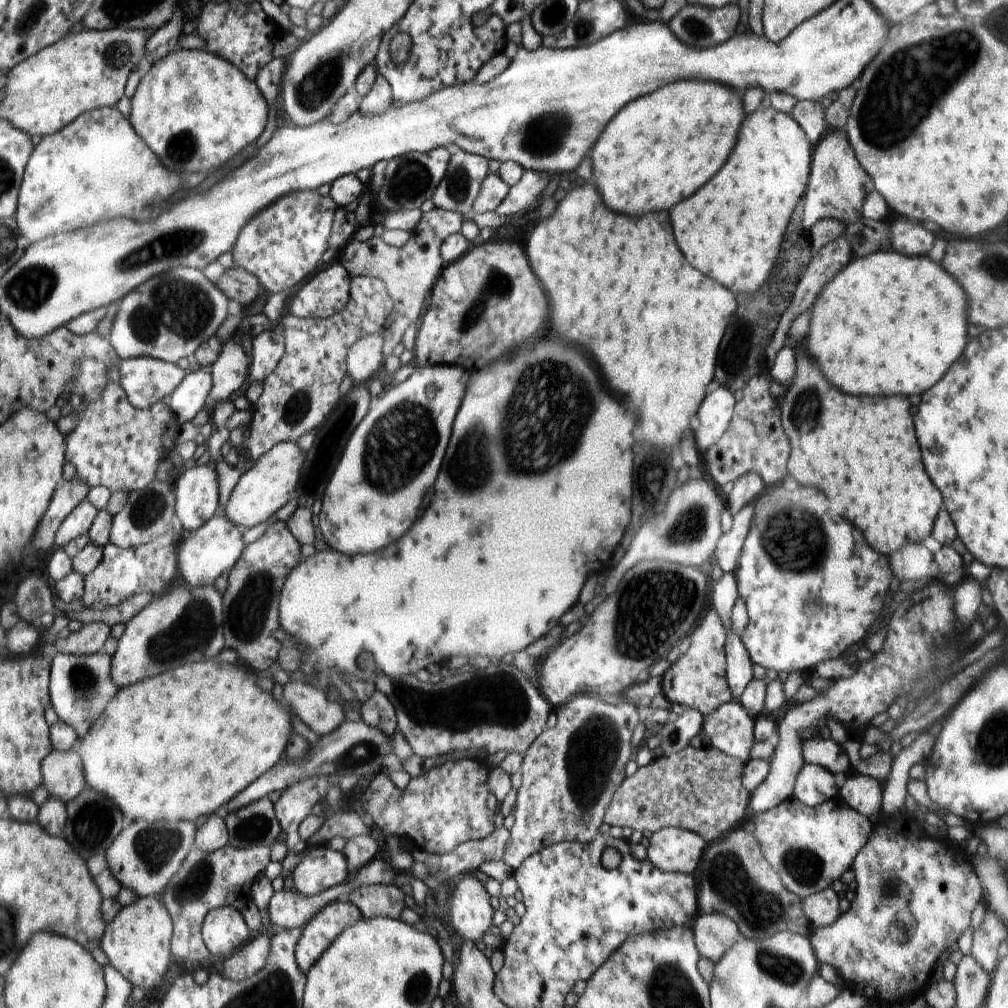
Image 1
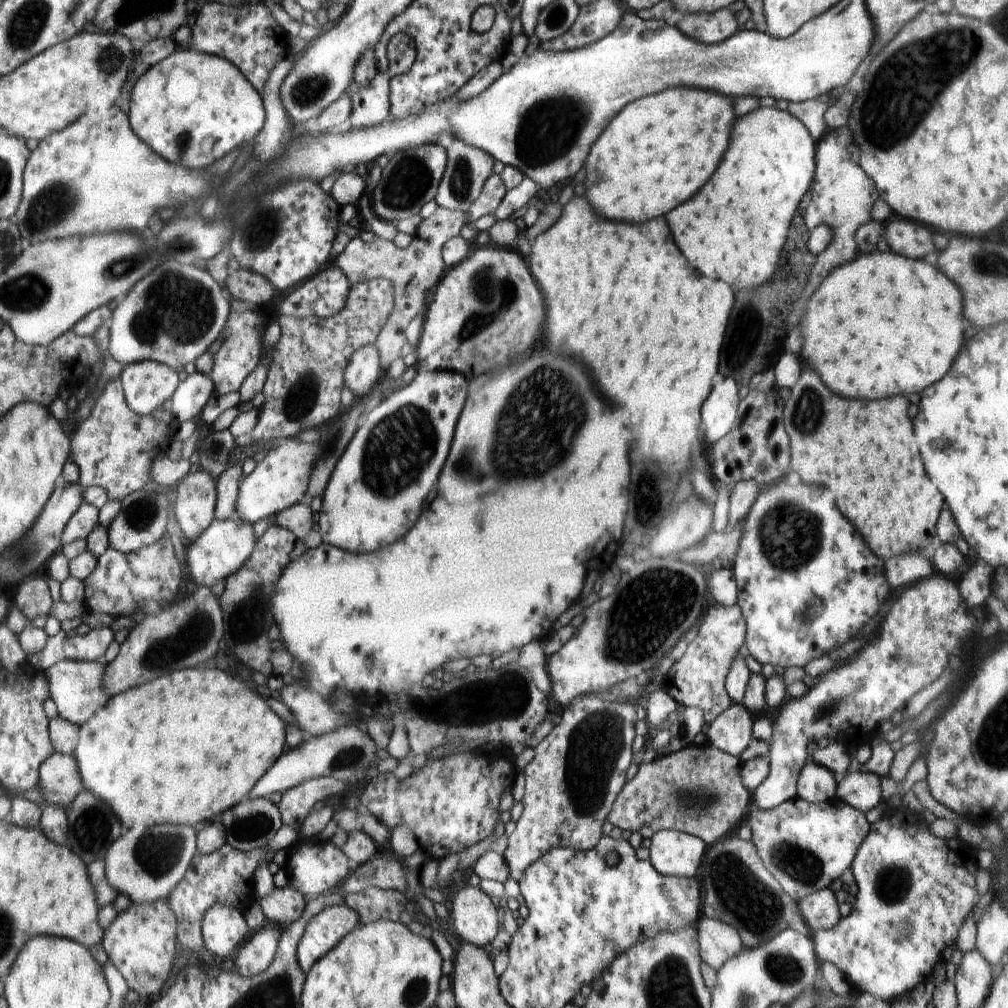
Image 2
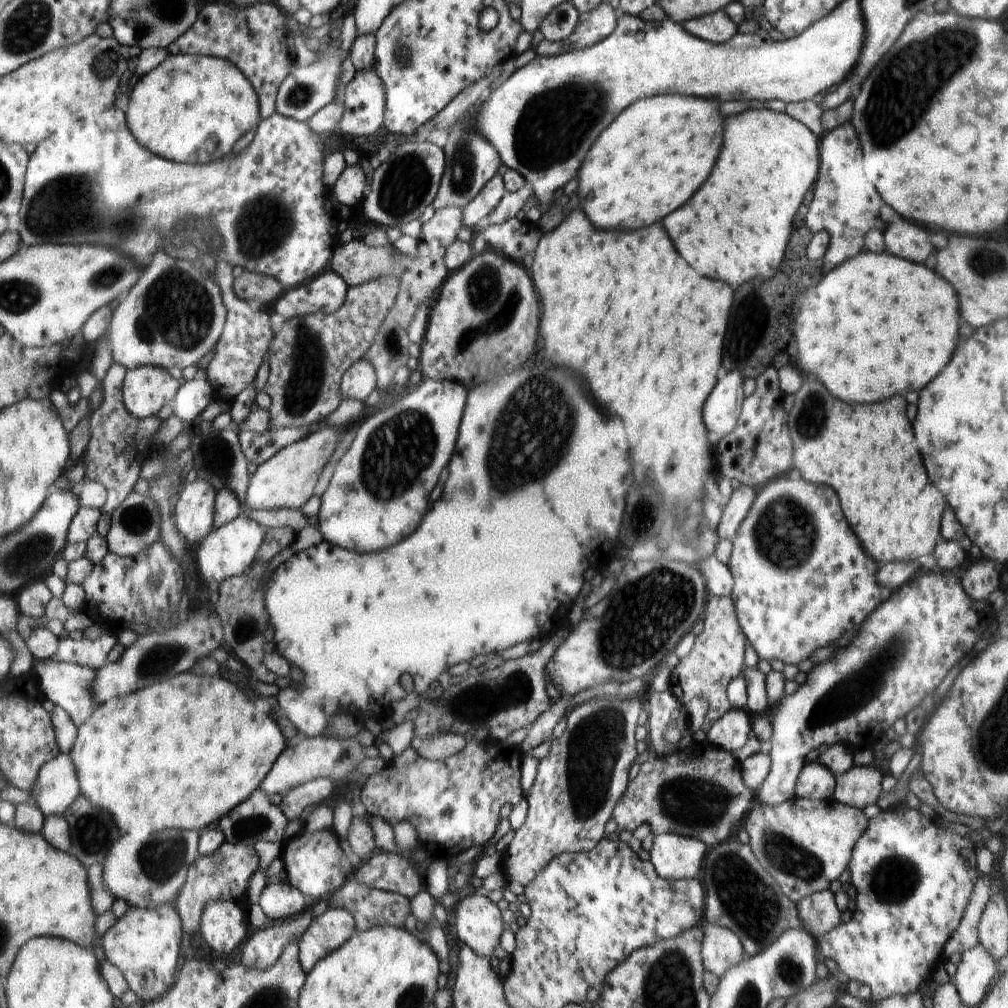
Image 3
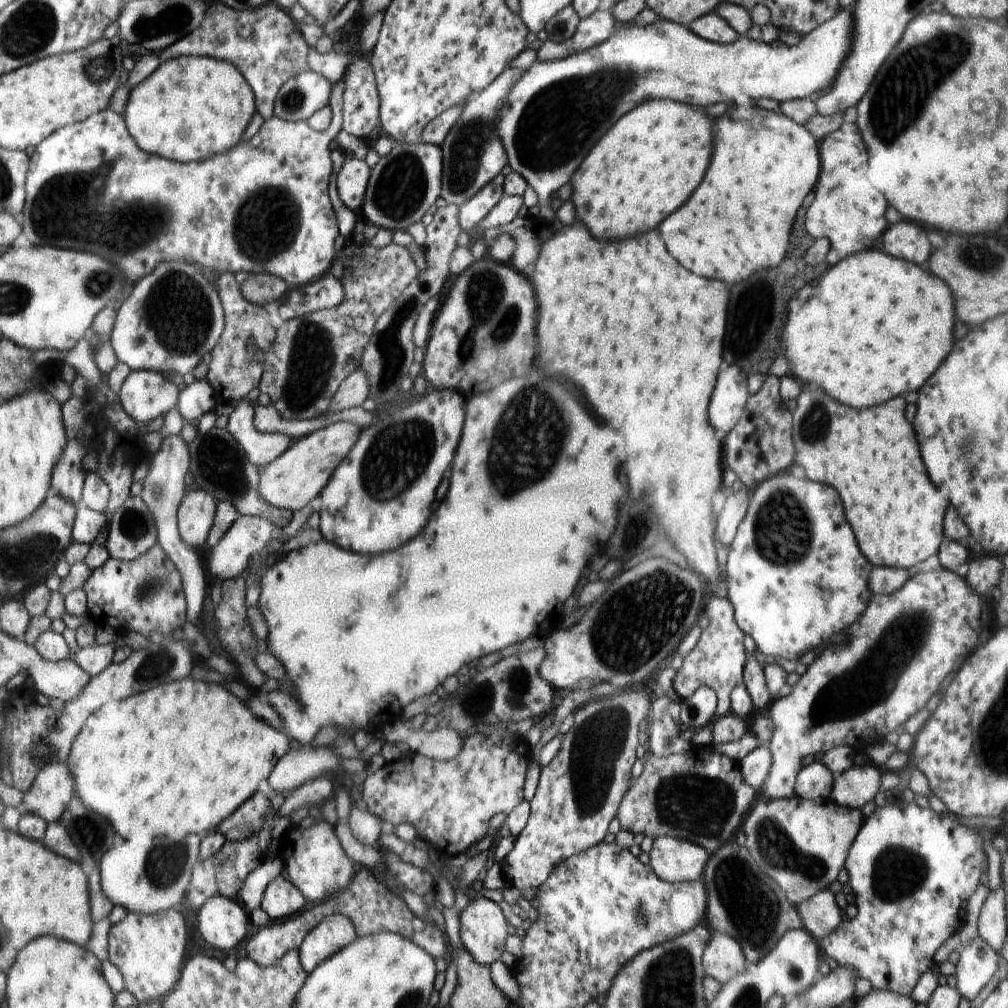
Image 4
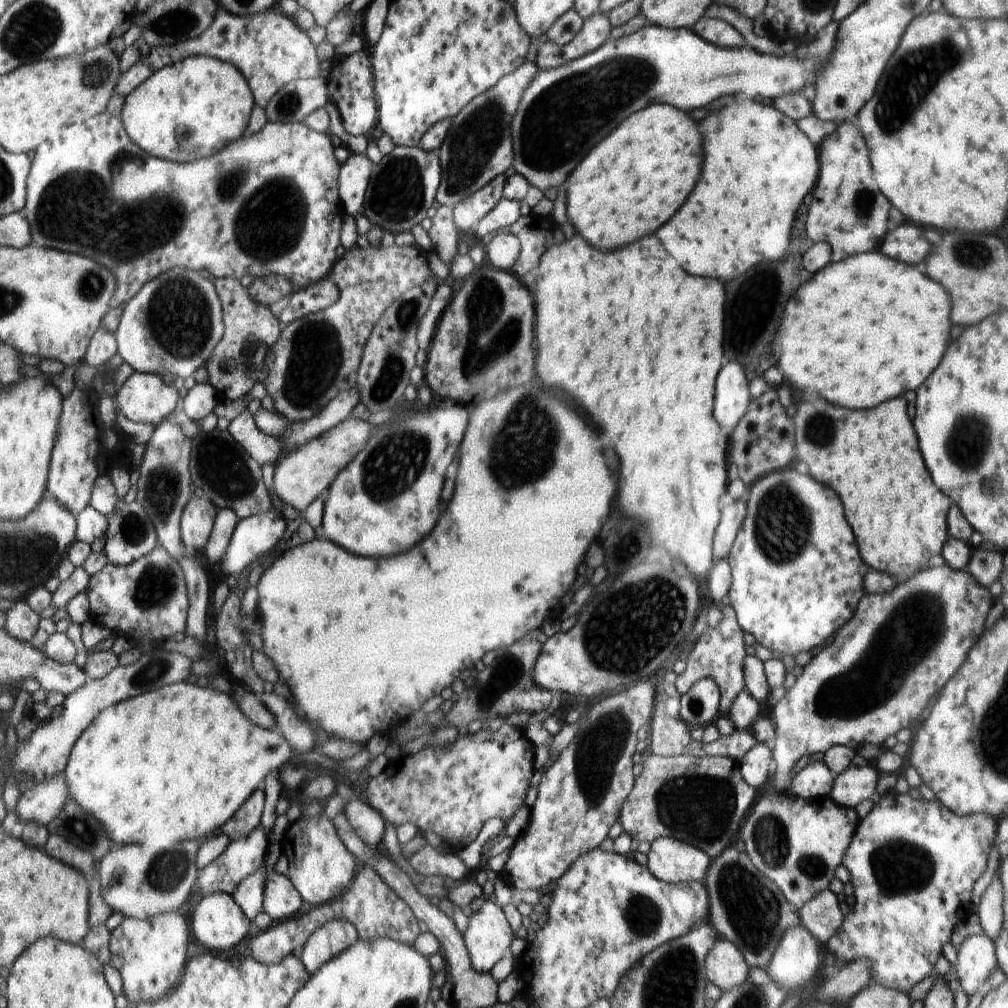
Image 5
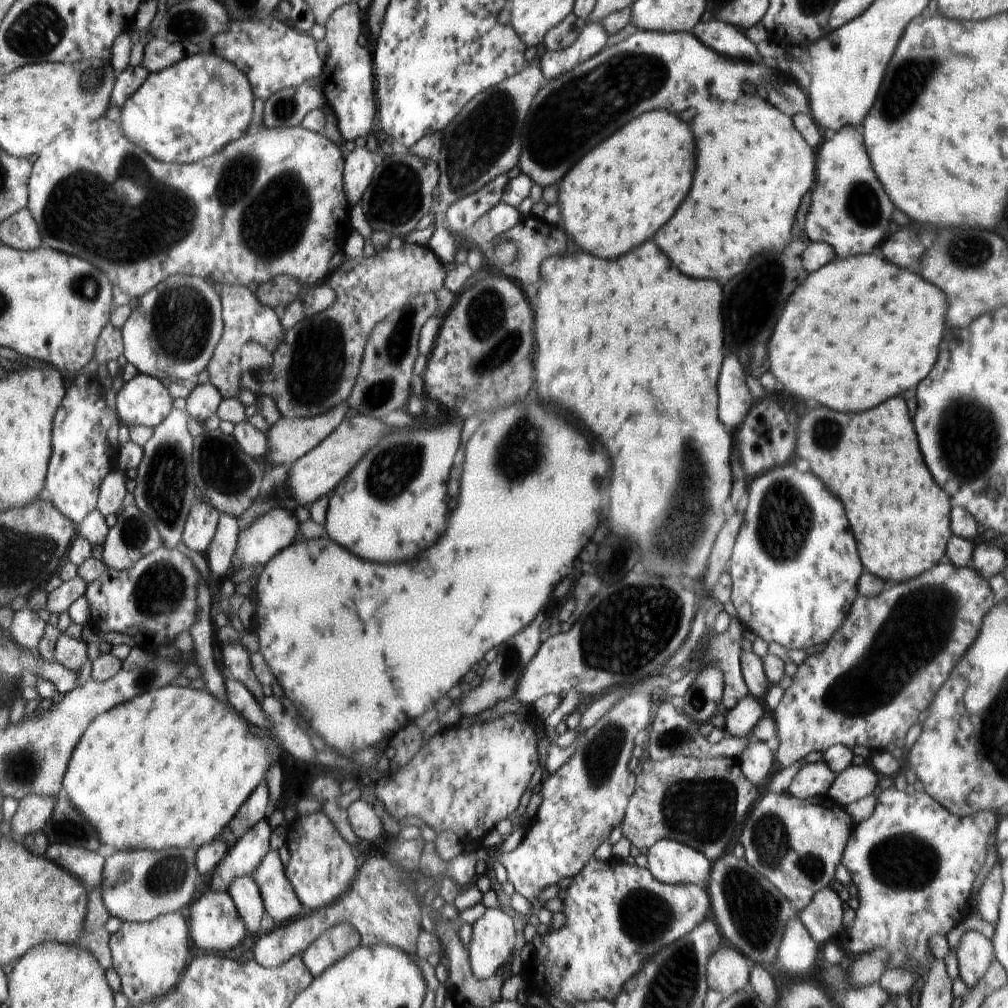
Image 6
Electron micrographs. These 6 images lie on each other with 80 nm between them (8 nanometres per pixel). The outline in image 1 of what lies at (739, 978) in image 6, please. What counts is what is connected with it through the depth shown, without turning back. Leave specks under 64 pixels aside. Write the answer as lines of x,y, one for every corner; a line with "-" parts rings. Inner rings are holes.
698,913
691,928
699,955
715,964
741,937
738,927
722,913

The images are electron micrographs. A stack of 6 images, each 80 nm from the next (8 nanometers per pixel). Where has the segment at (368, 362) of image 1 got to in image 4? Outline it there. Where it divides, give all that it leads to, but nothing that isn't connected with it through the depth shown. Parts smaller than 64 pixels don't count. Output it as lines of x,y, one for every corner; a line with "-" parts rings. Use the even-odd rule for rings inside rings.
358,367
358,370
343,381
339,390
333,396
326,416
330,416
330,413
339,413
354,407
362,407
368,393
367,376

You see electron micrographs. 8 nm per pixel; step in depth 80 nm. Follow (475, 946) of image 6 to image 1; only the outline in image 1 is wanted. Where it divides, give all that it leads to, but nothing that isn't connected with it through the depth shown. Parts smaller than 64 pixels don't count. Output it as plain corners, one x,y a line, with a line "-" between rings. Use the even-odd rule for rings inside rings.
474,877
462,878
452,898
447,900
450,922
462,939
478,942
492,928
490,898
482,882

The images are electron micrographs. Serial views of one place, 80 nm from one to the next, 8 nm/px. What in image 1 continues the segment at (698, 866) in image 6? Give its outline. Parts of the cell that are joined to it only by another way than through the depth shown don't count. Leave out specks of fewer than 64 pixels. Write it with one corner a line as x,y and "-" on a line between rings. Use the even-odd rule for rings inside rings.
678,827
654,831
649,841
647,859
656,868
665,873
687,875
696,872
708,845
698,834

